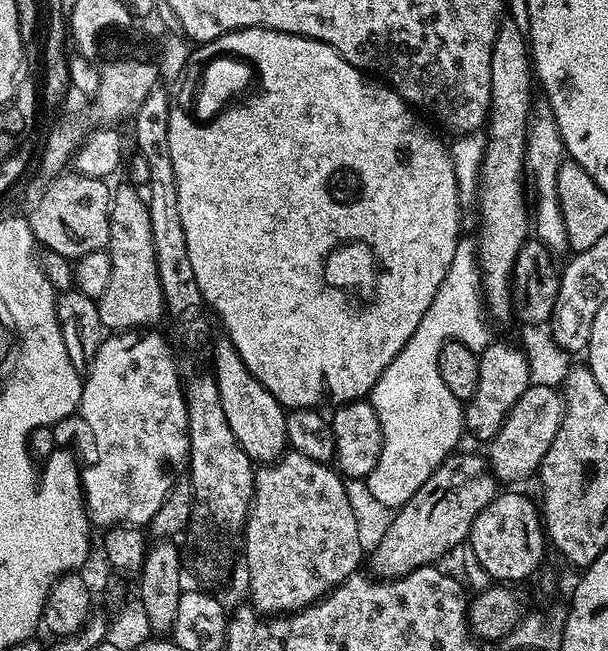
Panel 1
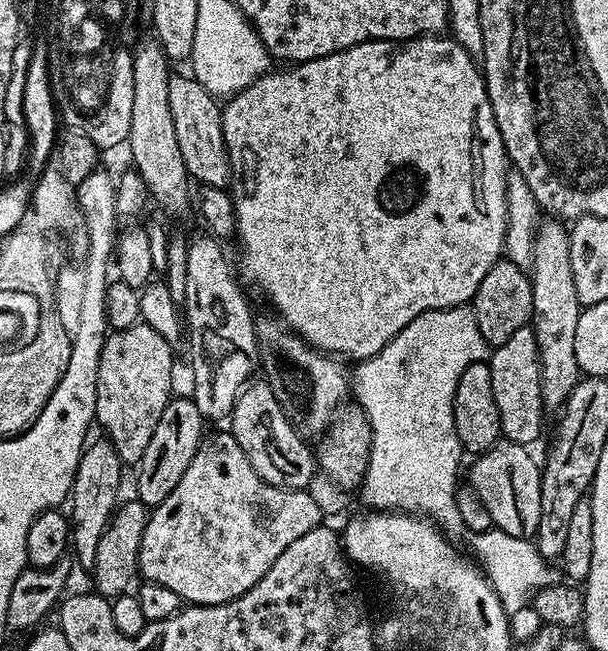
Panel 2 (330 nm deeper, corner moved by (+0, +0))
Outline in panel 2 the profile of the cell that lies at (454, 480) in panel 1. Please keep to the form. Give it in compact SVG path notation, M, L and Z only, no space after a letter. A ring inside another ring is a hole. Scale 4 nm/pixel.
M501 439L494 445L490 450L486 450L485 452L479 453L475 457L476 460L472 464L472 481L470 481L470 487L473 492L475 492L478 498L482 498L482 503L486 505L486 510L490 510L490 518L492 519L493 525L497 529L505 531L506 534L523 536L527 538L535 537L536 531L538 530L538 518L542 514L542 486L540 485L540 473L542 471L541 465L538 463L538 460L535 460L534 457L531 456L529 449L522 444L515 444L514 442L510 442L506 439Z

